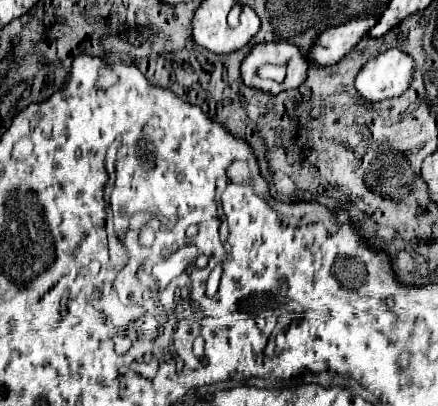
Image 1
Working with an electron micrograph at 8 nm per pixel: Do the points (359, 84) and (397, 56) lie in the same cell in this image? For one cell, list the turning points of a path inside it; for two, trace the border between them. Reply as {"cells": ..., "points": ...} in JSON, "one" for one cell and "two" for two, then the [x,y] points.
{"cells":"one","points":[[379,77]]}

